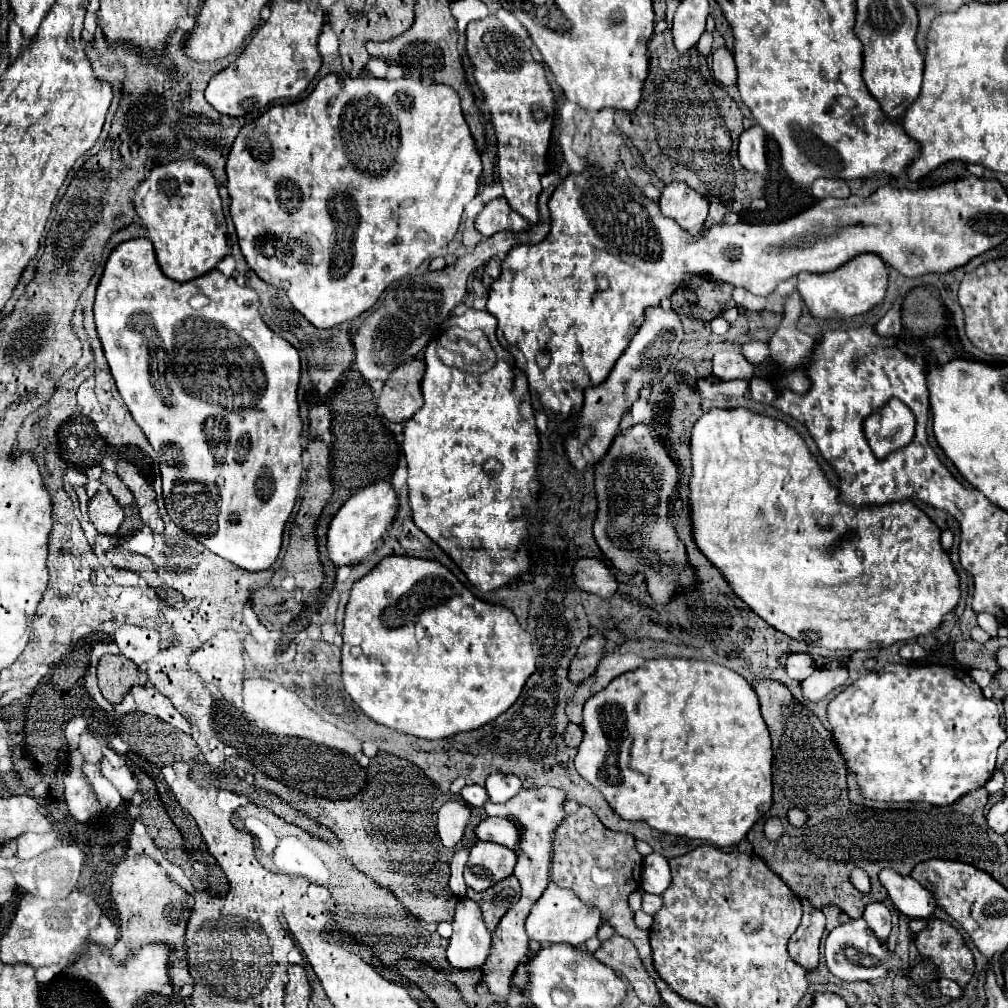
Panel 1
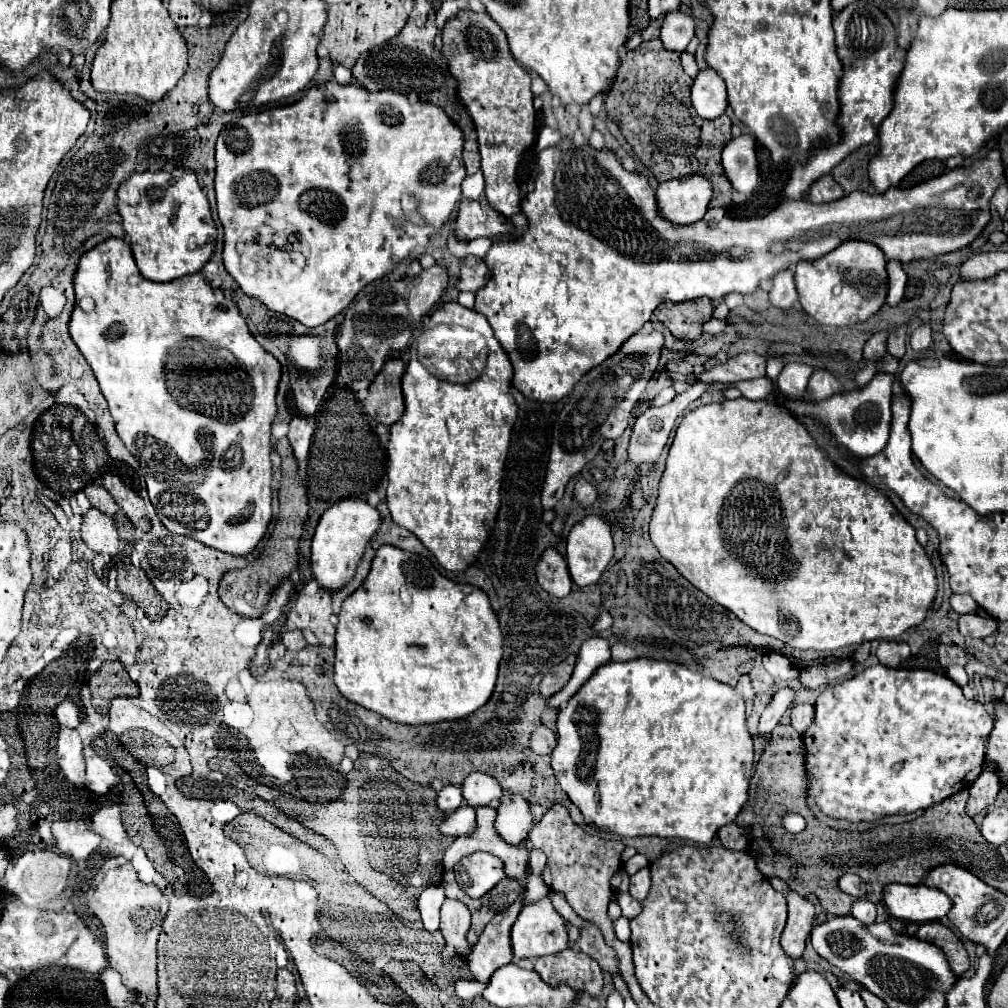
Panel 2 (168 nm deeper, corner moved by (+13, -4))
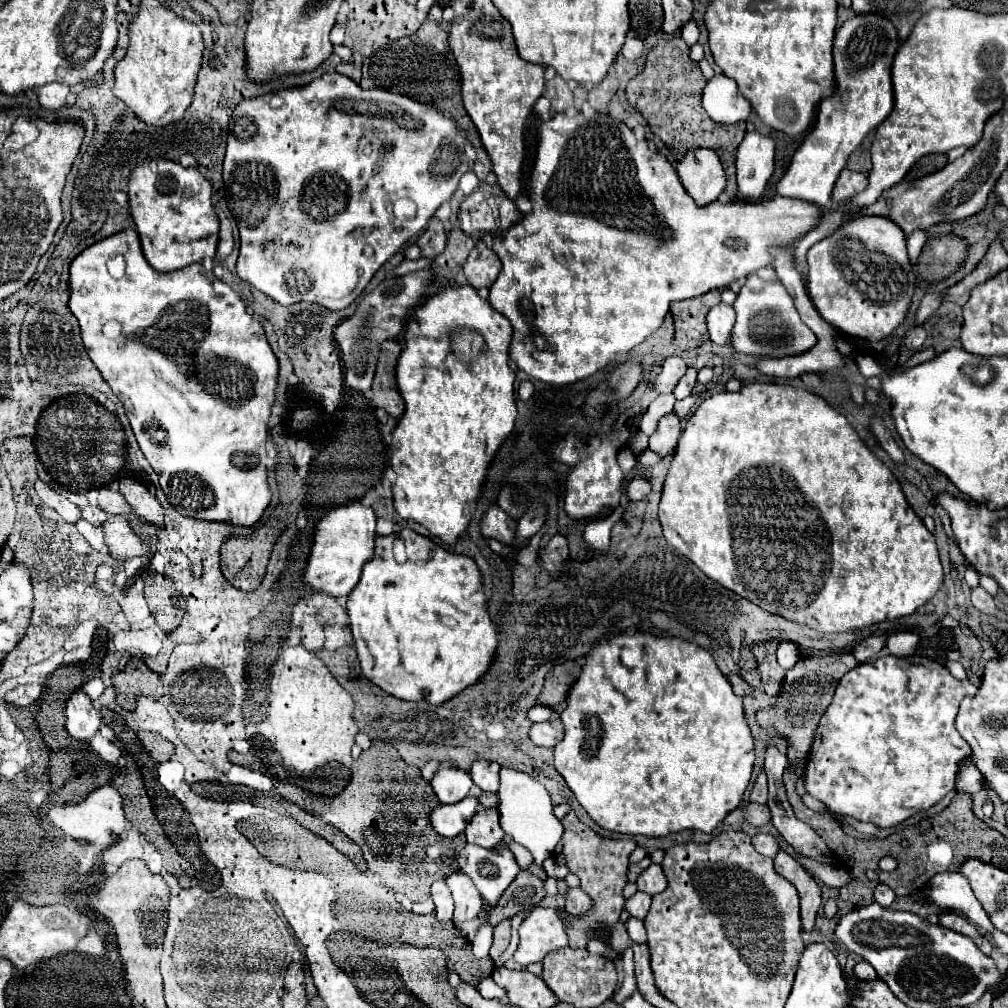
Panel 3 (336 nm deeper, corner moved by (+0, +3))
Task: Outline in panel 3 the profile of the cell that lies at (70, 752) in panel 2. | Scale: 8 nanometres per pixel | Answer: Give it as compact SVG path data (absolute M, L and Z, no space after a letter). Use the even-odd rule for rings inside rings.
M75 692L67 702L69 702L65 708L67 732L76 740L89 742L101 726L101 716L97 714L93 702L83 692Z

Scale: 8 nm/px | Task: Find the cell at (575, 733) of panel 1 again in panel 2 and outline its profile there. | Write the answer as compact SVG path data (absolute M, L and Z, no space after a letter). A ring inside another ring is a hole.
M540 725L530 735L530 749L538 755L550 755L550 751L556 747L556 735L548 727Z

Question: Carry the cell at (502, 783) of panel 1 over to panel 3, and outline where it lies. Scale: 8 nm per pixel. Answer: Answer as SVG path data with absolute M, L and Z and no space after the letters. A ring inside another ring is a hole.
M477 760L471 766L471 778L483 792L497 792L499 788L499 764L491 760Z

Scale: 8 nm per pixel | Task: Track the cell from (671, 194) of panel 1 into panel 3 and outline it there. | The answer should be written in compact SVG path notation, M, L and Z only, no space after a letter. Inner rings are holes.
M691 150L677 164L677 174L695 204L711 204L725 190L725 172L719 162L719 156L713 150Z

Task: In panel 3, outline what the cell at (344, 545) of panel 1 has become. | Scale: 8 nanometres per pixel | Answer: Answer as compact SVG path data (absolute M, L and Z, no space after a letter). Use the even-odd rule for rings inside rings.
M351 502L351 504L329 510L321 518L321 522L317 524L317 530L315 530L313 548L311 548L307 572L305 572L307 584L311 584L313 588L317 588L329 596L349 594L357 586L363 566L373 556L375 524L377 524L377 514L373 512L373 508L369 508L361 502Z

